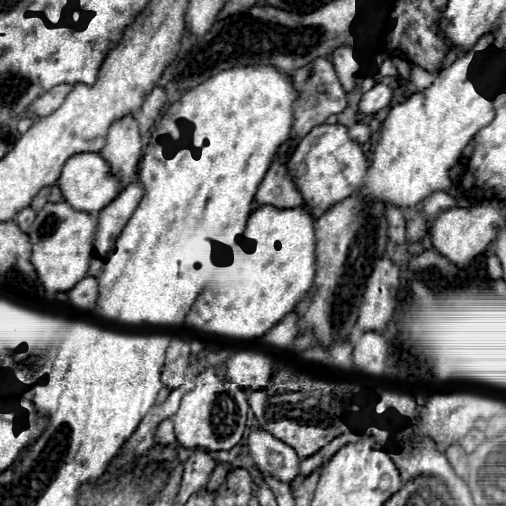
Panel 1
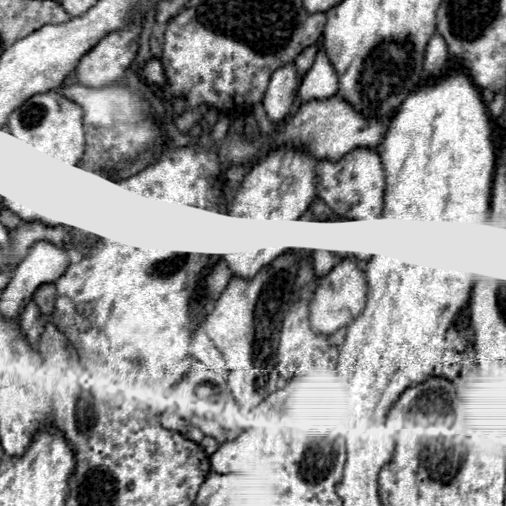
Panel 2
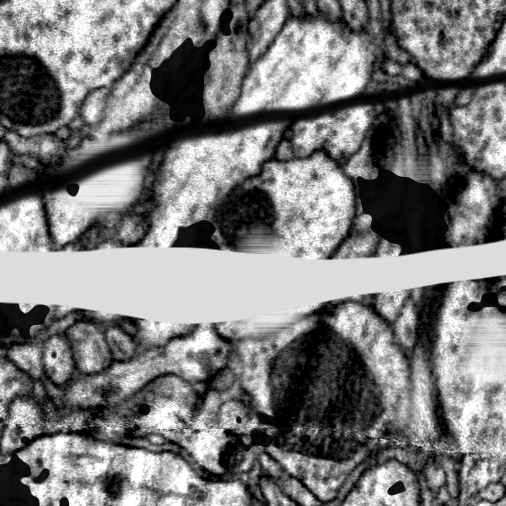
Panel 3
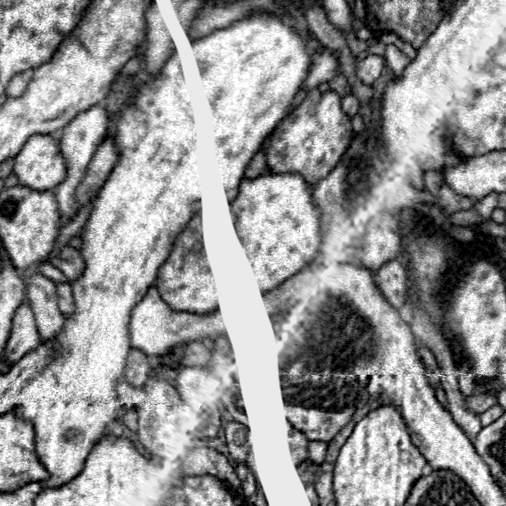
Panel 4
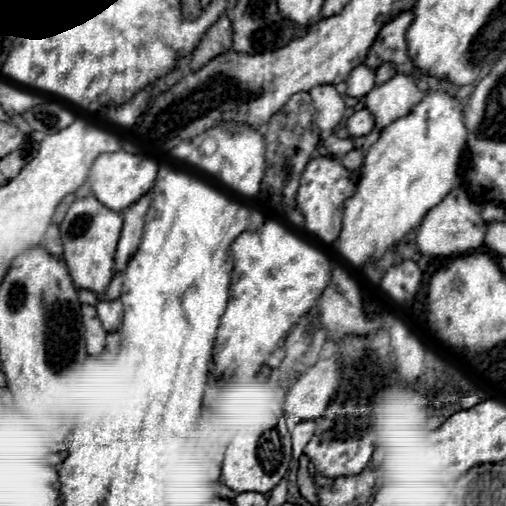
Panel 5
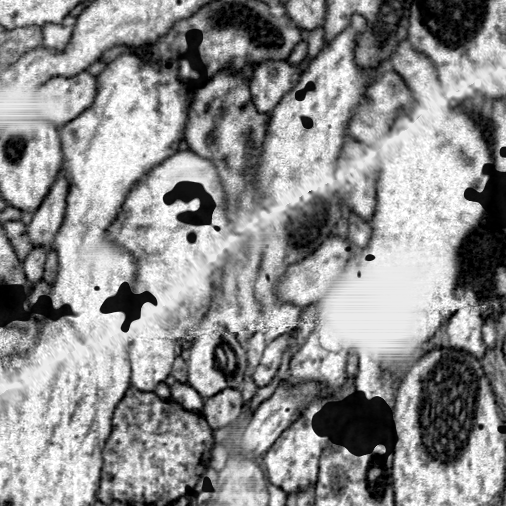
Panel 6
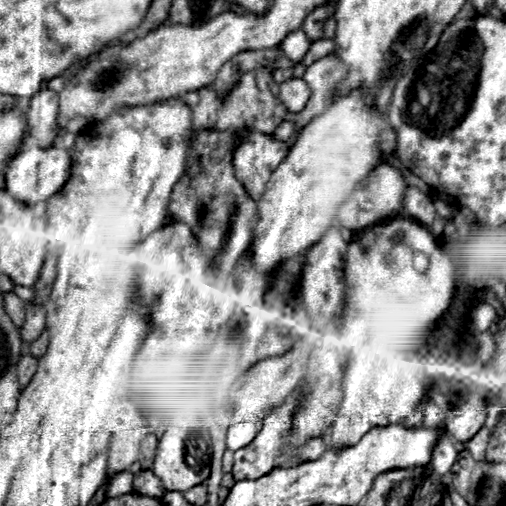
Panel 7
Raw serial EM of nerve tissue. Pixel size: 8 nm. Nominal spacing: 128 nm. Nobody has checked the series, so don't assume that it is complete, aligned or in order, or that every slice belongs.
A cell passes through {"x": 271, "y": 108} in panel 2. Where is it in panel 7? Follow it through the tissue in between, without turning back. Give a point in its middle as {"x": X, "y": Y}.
{"x": 254, "y": 161}

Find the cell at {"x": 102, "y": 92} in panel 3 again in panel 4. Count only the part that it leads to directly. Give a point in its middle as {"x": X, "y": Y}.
{"x": 17, "y": 86}

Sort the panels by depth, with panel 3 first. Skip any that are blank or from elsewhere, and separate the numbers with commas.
3, 4, 1, 5, 7, 6, 2

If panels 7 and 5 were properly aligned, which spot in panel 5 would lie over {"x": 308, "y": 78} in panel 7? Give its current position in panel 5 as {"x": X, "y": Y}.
{"x": 371, "y": 107}

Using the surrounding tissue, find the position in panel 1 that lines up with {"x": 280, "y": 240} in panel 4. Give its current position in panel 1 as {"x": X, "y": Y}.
{"x": 287, "y": 272}

